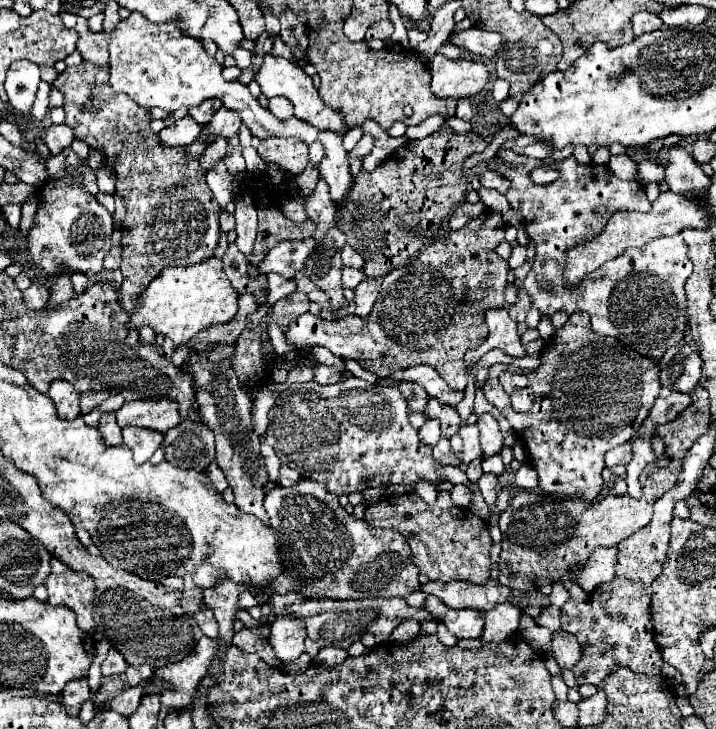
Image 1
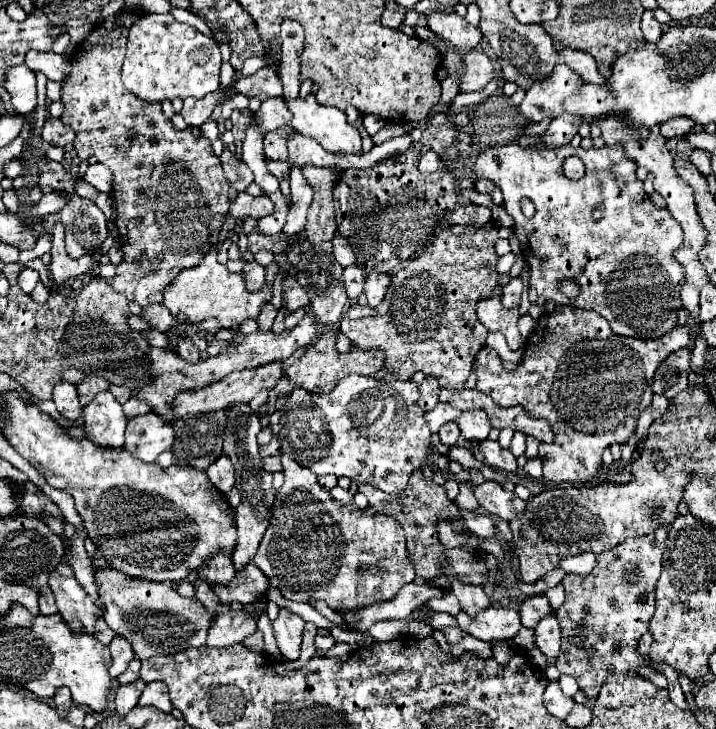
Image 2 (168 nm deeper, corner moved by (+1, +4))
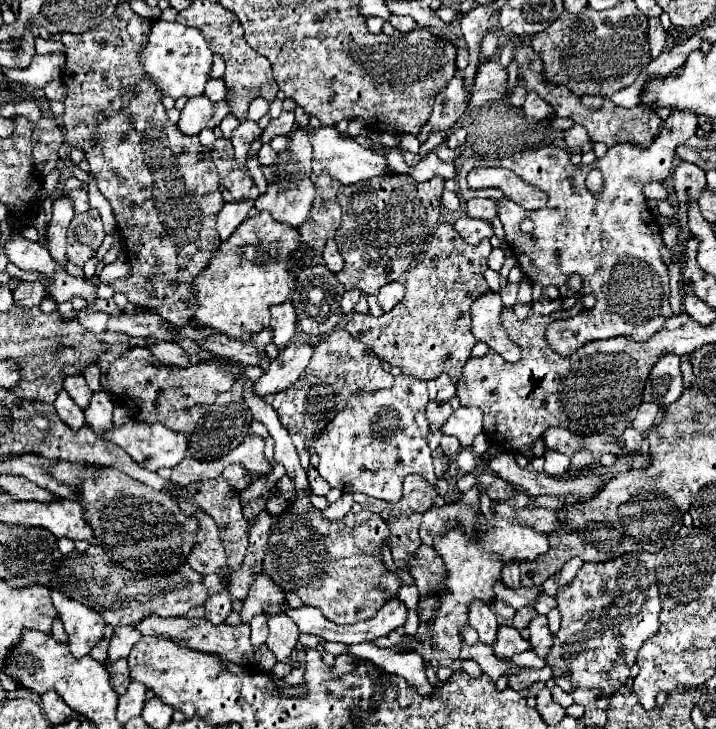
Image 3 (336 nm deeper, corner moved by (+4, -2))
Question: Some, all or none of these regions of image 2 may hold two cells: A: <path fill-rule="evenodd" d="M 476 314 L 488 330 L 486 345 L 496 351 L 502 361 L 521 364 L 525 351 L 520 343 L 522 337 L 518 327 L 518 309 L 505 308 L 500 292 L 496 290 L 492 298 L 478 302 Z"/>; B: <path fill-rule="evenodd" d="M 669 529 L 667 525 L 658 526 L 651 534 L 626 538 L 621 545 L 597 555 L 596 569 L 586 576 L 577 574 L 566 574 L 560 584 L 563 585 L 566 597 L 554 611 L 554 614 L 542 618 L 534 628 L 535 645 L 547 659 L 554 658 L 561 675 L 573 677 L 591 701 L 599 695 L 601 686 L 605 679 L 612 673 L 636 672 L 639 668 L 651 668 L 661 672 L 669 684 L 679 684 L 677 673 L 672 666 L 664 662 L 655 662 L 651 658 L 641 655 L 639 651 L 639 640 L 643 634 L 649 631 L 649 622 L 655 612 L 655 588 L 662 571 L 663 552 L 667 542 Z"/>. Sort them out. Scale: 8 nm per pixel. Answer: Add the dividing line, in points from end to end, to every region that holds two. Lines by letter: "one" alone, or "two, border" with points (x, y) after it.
A: two, border (488, 332), (498, 331), (513, 350), (522, 348)
B: two, border (553, 615), (557, 619), (561, 632), (561, 652), (555, 659)

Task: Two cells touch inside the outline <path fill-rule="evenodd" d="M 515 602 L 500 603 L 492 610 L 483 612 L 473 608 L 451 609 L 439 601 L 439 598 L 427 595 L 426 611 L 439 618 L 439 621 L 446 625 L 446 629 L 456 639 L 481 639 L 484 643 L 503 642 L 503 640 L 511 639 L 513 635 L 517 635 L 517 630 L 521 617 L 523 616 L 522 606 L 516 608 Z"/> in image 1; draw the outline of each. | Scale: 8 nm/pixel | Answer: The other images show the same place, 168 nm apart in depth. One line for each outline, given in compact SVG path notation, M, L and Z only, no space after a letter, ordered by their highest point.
M427 595L425 609L435 618L439 618L456 639L480 639L482 636L485 622L478 609L451 609L432 595Z
M515 602L500 603L488 612L481 611L484 618L484 631L480 639L484 643L503 642L517 635L521 617L523 616L522 606L516 608Z

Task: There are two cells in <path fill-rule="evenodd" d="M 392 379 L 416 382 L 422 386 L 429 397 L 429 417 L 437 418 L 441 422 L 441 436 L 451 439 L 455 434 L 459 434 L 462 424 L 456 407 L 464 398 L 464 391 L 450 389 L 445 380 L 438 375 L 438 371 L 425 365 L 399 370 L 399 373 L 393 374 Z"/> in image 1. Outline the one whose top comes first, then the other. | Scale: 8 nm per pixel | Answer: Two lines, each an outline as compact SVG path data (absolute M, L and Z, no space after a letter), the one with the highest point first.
M425 365L412 366L410 369L399 370L392 379L397 381L411 381L422 386L428 393L428 397L438 400L438 403L457 407L464 398L464 391L454 391L446 384L445 380L438 375L438 371Z
M429 398L428 415L441 422L441 436L443 438L451 439L455 434L459 434L459 428L462 424L455 407L438 403L438 400Z

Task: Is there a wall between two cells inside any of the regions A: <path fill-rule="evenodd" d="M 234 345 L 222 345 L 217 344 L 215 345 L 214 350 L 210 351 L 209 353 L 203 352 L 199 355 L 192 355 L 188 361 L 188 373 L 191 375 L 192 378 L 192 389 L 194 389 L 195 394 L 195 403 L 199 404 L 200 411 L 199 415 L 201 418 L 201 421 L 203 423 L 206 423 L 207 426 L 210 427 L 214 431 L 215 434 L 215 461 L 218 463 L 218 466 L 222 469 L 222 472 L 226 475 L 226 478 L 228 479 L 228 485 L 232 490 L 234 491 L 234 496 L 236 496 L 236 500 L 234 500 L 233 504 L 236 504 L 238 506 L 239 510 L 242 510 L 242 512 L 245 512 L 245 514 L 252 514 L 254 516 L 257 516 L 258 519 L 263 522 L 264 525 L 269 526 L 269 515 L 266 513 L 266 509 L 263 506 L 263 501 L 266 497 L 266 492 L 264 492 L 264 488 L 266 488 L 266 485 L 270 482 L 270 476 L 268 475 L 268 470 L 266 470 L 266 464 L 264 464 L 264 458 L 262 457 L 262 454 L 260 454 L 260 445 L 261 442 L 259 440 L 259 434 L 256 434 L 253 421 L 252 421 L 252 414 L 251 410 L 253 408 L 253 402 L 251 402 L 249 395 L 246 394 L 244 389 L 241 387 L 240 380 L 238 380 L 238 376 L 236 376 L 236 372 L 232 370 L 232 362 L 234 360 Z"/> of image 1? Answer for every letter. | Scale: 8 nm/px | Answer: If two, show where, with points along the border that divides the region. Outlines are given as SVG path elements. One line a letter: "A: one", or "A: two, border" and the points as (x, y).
A: one

